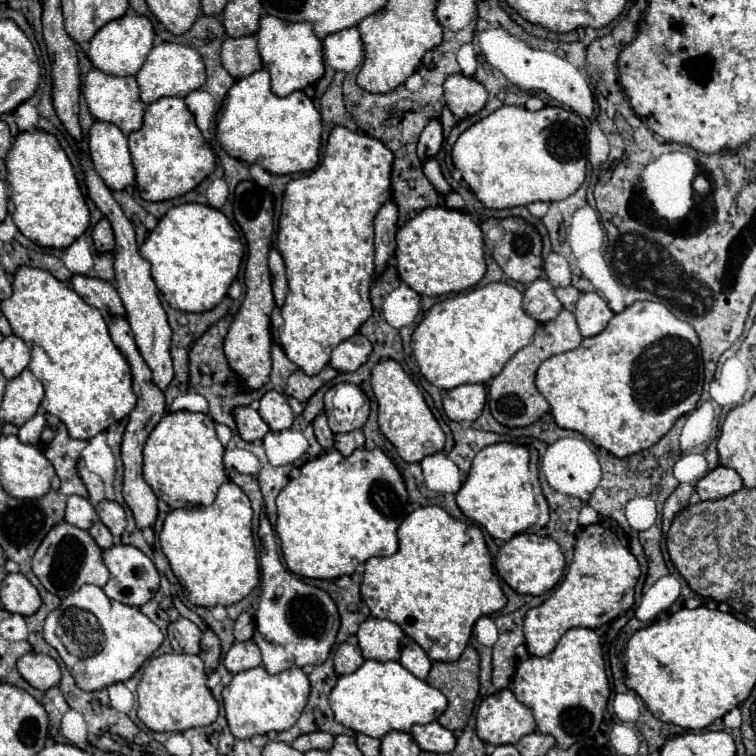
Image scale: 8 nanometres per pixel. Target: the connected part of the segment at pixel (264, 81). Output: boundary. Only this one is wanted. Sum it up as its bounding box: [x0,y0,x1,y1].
[216,70,322,174]

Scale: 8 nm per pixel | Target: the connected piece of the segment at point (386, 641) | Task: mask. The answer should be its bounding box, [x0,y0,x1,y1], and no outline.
[356,618,404,662]

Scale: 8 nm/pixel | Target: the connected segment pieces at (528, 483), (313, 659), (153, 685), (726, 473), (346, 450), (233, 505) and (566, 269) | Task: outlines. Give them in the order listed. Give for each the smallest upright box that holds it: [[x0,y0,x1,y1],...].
[[456,442,549,540],[252,516,340,674],[138,654,218,732],[696,466,742,500],[334,430,364,456],[160,482,260,606],[542,252,572,288]]

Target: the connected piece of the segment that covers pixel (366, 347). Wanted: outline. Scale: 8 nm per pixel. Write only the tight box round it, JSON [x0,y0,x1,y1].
[330,334,372,372]

